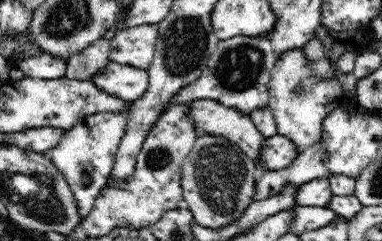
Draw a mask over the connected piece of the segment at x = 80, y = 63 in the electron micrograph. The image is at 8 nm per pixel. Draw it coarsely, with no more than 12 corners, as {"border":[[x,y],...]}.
{"border":[[110,39],[68,60],[64,77],[88,81],[108,65]]}

